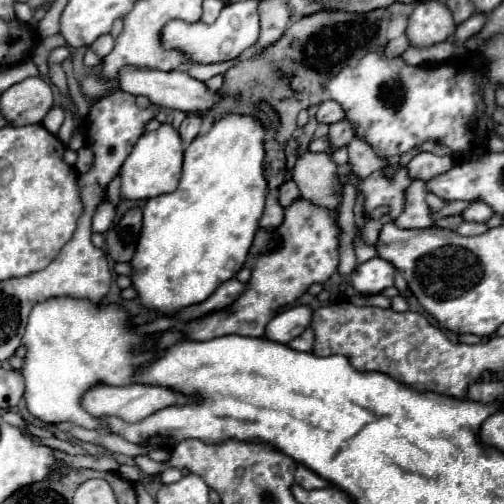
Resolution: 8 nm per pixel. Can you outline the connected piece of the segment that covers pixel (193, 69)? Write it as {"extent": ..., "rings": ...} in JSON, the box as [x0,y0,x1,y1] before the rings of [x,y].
{"extent":[184,59,236,81],"rings":[[[236,59],[224,61],[224,63],[212,63],[212,65],[194,65],[194,63],[190,63],[190,65],[184,65],[184,71],[186,71],[190,77],[198,79],[198,81],[206,81],[206,79],[210,79],[210,77],[214,77],[214,75],[224,73],[224,71],[226,71],[230,65],[234,65],[234,63],[236,63]]]}

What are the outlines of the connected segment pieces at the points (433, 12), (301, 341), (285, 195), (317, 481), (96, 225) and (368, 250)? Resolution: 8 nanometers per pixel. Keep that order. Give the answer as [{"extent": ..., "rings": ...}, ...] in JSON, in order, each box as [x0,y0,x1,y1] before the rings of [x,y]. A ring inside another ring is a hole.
[{"extent":[406,1,456,47],"rings":[[[422,1],[410,15],[406,35],[412,45],[428,47],[454,35],[456,23],[450,9],[440,1]]]},{"extent":[288,329,314,351],"rings":[[[306,329],[300,337],[290,341],[288,345],[292,349],[296,349],[296,351],[312,351],[312,345],[314,345],[314,333],[312,333],[312,329]]]},{"extent":[280,181,300,207],"rings":[[[286,181],[286,183],[280,187],[280,203],[282,203],[284,207],[288,207],[288,205],[294,203],[294,201],[298,201],[298,197],[300,197],[300,191],[298,191],[298,187],[296,187],[294,181]]]},{"extent":[296,465,330,489],"rings":[[[298,465],[298,469],[296,469],[296,483],[302,485],[304,489],[322,489],[322,487],[330,485],[328,481],[318,477],[314,471],[306,469],[304,465]]]},{"extent":[92,191,116,233],"rings":[[[104,191],[104,197],[102,197],[102,201],[98,203],[96,213],[94,213],[94,219],[92,219],[92,231],[104,233],[104,231],[110,227],[114,215],[116,215],[116,207],[108,201],[106,191]]]},{"extent":[354,235,376,263],"rings":[[[360,235],[354,237],[354,251],[356,251],[358,263],[364,263],[364,261],[368,261],[368,259],[372,259],[376,255],[376,249],[372,245],[368,245]]]}]

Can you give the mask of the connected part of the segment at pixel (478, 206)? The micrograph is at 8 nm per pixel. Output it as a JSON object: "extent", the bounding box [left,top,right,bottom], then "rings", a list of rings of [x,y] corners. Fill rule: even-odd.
{"extent":[462,201,494,223],"rings":[[[482,201],[472,203],[472,205],[462,213],[464,221],[480,221],[480,223],[488,221],[492,215],[494,215],[492,207],[490,207],[490,205],[486,205],[486,203],[482,203]]]}

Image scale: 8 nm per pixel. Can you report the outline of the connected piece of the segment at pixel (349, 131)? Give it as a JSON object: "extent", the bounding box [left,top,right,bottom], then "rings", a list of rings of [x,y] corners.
{"extent":[328,121,354,153],"rings":[[[338,121],[338,123],[330,125],[328,139],[330,139],[330,153],[332,153],[332,151],[348,145],[350,139],[354,139],[354,127],[348,121]]]}

